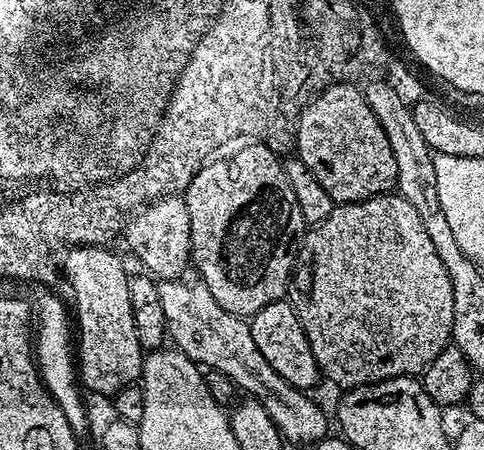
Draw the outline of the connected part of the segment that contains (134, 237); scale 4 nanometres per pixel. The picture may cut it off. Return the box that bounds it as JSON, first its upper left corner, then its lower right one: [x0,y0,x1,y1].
[124,194,191,281]

